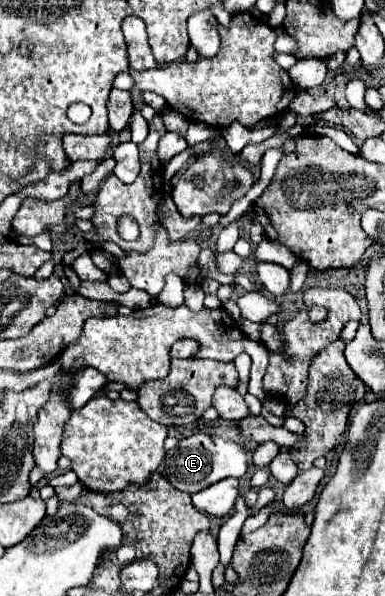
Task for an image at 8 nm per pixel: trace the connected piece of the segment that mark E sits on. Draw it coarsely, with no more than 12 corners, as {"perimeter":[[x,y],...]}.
{"perimeter":[[209,435],[185,437],[167,451],[163,475],[197,493],[243,477],[245,449]]}

